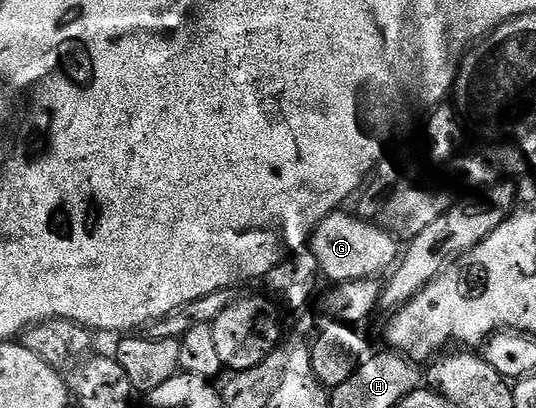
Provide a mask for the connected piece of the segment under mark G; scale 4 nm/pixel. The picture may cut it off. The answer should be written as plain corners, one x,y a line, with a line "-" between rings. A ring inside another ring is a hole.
347,210
327,215
309,241
309,251
317,258
320,273
335,284
343,284
346,280
373,280
382,277
382,272
390,273
400,259
401,244
386,227
376,224
366,224
350,216

